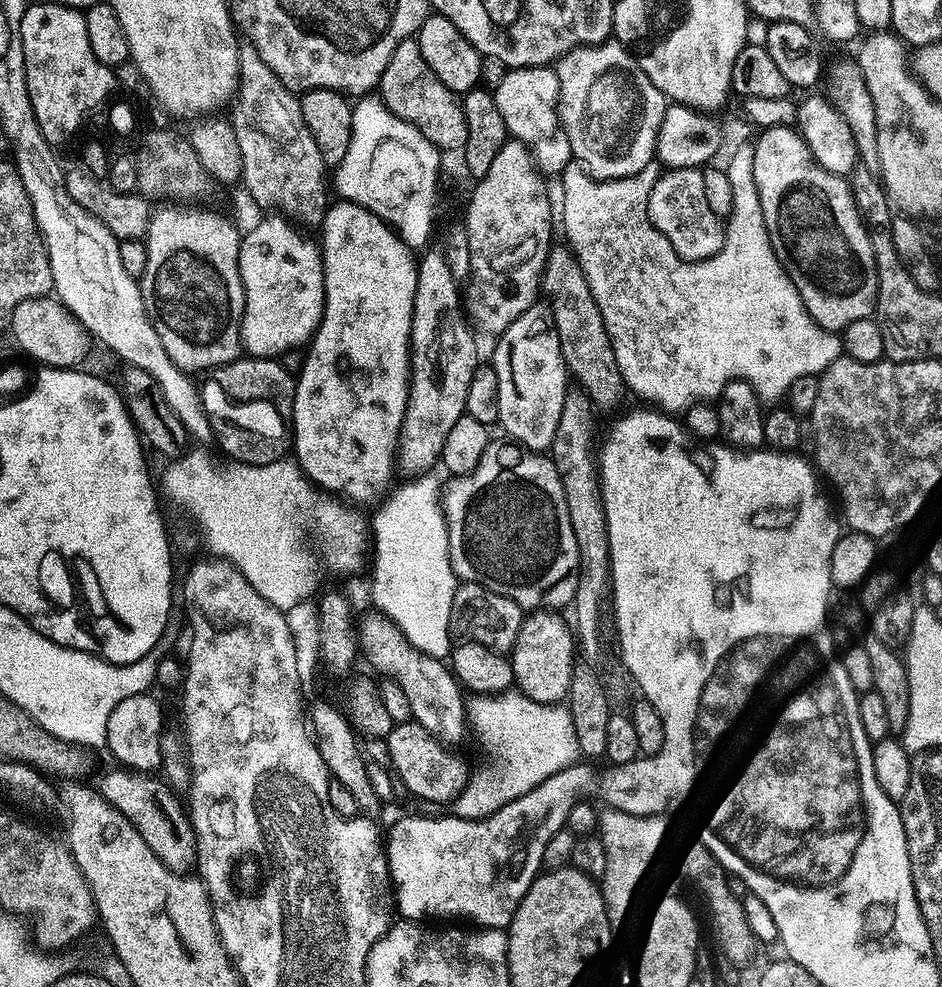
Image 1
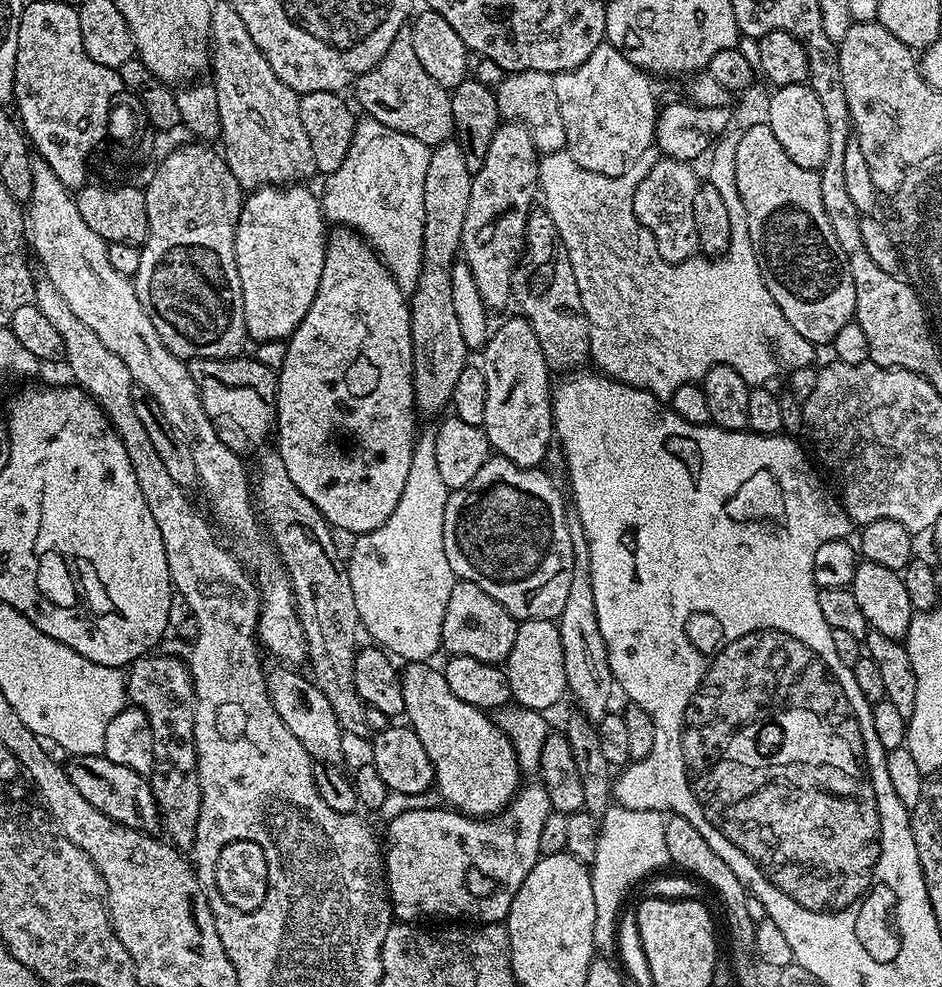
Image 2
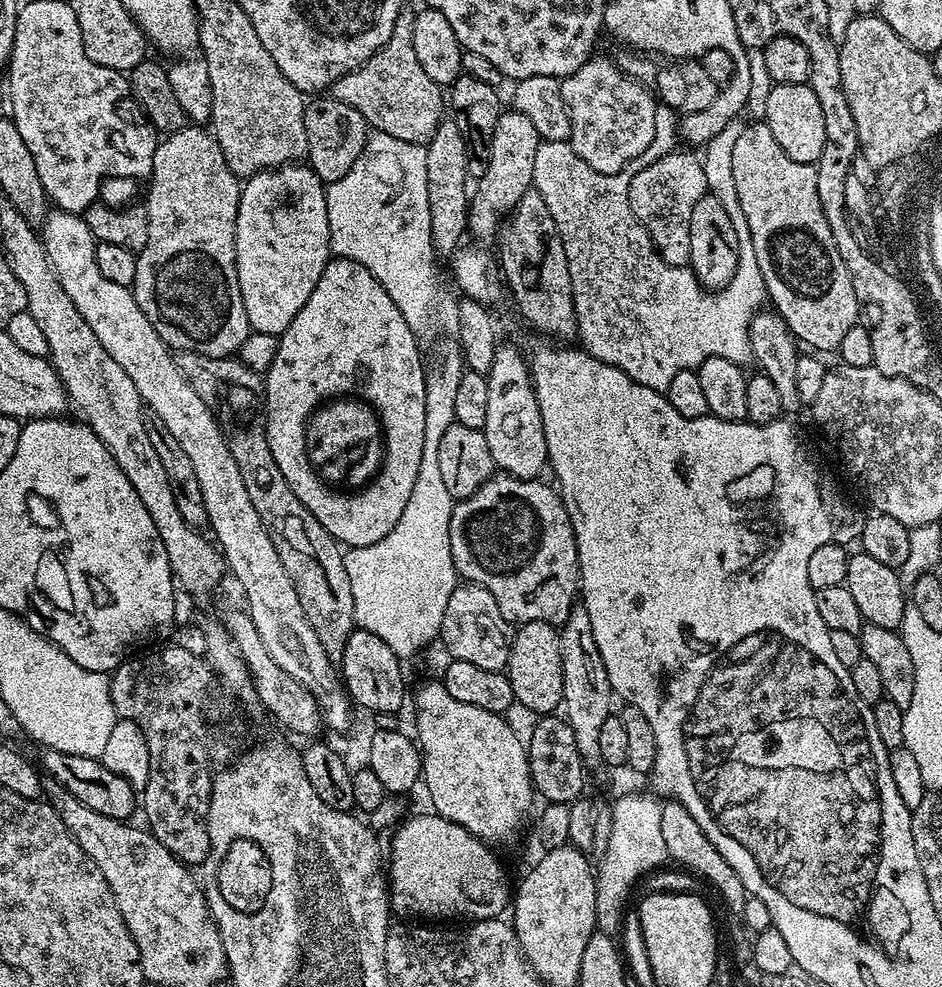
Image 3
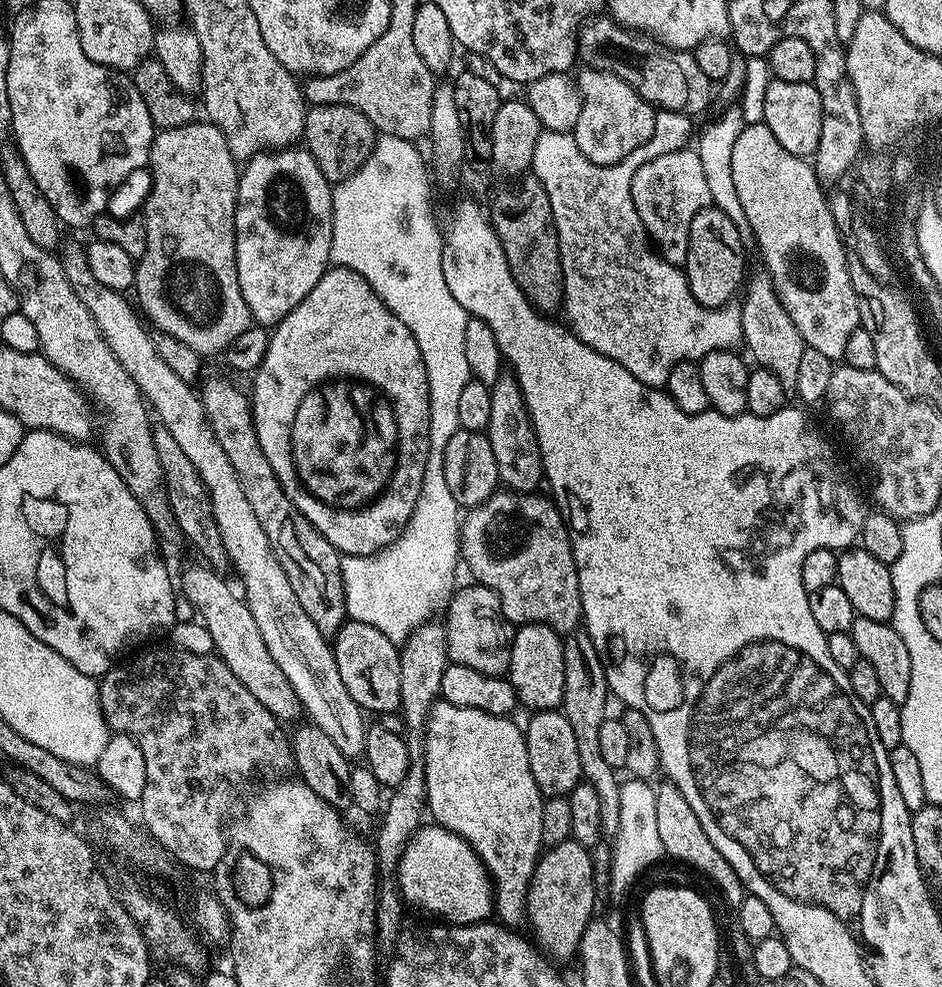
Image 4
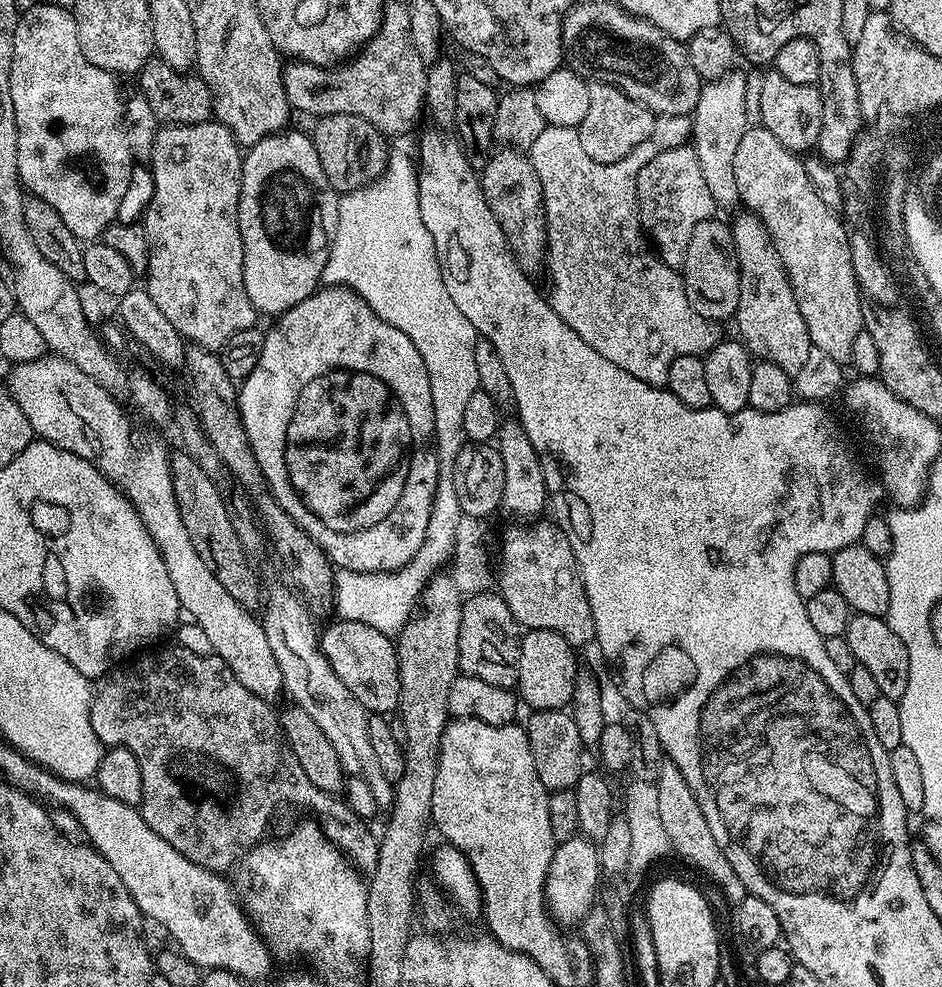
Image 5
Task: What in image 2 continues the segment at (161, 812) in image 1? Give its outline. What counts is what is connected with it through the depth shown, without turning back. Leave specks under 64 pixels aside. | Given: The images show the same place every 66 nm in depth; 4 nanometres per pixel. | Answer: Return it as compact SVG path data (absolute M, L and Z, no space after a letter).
M74 756L67 757L64 769L74 782L74 790L94 806L94 810L102 810L114 822L139 832L148 832L148 816L155 817L158 809L152 799L152 785L148 776L130 770L130 766L118 766L118 762L110 762L110 758L99 756Z

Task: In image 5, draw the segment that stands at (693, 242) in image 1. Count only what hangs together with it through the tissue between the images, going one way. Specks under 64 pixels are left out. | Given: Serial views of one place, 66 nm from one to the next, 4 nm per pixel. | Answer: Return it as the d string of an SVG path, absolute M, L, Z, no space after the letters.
M692 146L668 148L640 168L636 179L636 210L647 239L666 266L677 270L682 268L694 226L713 219L715 212L712 211L717 211L717 208L702 178L698 154Z

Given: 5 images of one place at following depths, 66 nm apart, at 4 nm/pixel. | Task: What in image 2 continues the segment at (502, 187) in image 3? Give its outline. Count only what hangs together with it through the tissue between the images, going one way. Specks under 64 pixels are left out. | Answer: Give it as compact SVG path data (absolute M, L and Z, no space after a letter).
M504 122L496 129L490 150L486 150L482 170L472 177L469 209L462 228L462 256L489 310L513 299L512 273L526 248L528 215L538 200L540 162L530 130L515 122Z

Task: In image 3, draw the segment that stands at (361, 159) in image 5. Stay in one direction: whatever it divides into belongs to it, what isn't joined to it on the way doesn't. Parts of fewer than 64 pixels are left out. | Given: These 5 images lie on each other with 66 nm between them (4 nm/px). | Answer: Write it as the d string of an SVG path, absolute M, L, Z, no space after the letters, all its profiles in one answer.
M312 98L305 103L304 121L306 122L307 163L323 180L325 185L338 182L358 162L358 154L366 146L370 135L368 123L354 110L354 106L346 106L346 102L335 98Z

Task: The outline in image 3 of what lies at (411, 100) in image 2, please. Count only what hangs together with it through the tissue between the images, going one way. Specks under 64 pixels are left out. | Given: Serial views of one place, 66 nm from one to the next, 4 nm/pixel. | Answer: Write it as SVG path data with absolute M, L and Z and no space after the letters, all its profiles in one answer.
M405 10L394 22L394 34L362 66L338 78L330 92L335 99L354 106L368 123L369 129L402 138L402 142L427 145L446 112L446 96L441 85L435 84L418 63L414 51L414 18L416 12Z

